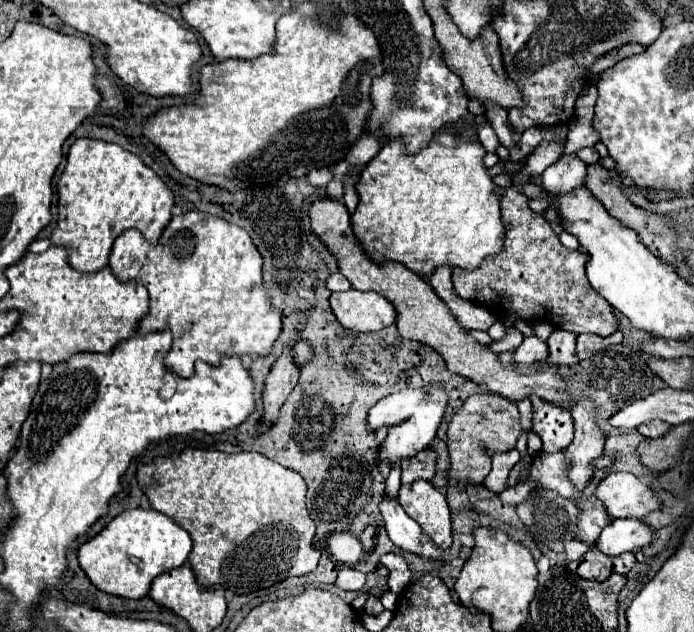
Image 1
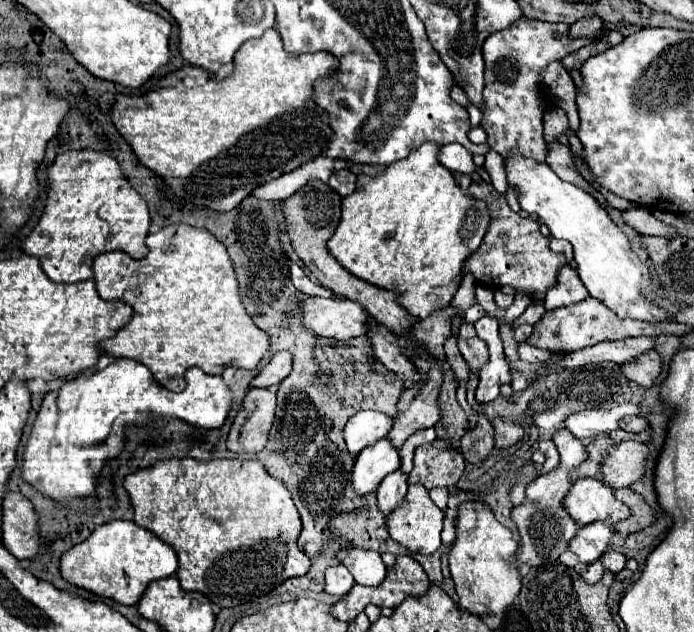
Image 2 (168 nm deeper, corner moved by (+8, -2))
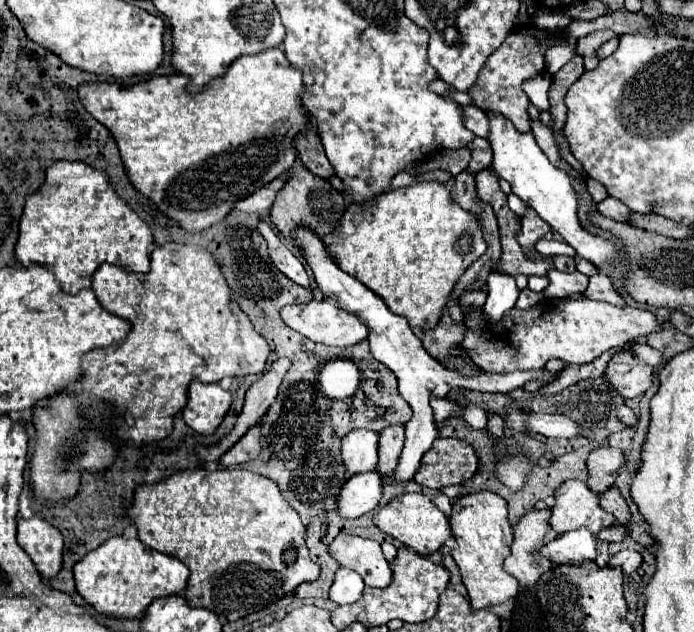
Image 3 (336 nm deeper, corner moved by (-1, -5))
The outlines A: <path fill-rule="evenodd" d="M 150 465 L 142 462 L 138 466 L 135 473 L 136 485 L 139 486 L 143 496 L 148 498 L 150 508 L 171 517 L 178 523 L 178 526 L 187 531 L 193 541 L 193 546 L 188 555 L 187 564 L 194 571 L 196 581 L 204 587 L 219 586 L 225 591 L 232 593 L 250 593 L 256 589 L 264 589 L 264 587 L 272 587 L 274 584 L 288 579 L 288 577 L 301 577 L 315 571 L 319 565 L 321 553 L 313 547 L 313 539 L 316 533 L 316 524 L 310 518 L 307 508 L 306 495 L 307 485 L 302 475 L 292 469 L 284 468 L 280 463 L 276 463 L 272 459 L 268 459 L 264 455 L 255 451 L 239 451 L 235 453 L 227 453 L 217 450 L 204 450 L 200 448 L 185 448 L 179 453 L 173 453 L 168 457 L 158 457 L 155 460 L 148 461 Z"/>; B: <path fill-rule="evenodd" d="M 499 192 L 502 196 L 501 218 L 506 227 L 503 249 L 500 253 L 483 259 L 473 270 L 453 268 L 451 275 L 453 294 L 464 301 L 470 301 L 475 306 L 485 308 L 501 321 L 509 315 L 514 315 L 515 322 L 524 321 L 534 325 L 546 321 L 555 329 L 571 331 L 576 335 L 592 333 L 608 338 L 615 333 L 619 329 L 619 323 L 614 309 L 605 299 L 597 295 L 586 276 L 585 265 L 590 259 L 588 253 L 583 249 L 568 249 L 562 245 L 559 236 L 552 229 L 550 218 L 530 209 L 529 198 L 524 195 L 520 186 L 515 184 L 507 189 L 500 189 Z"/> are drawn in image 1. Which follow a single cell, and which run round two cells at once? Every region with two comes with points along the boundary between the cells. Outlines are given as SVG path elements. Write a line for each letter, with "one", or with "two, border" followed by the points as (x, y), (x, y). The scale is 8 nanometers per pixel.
A: one
B: one

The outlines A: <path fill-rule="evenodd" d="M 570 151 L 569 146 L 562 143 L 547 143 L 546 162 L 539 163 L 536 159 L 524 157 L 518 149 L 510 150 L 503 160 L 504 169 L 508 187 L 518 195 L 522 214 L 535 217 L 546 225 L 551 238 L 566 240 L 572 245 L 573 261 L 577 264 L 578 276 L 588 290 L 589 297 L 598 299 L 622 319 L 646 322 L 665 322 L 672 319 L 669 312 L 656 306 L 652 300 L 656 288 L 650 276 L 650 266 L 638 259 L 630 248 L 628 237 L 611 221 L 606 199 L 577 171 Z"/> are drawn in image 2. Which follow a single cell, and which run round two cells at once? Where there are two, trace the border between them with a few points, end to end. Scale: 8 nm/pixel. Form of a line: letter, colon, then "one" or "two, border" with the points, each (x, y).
A: two, border (547, 162), (563, 180), (588, 192), (606, 209)

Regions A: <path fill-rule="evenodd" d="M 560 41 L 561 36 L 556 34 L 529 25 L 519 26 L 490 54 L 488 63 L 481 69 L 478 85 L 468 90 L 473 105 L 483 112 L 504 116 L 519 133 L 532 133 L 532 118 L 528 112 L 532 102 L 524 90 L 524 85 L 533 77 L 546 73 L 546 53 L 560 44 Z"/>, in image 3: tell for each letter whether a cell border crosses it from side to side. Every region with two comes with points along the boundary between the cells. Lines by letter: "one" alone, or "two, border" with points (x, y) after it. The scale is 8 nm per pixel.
A: one

